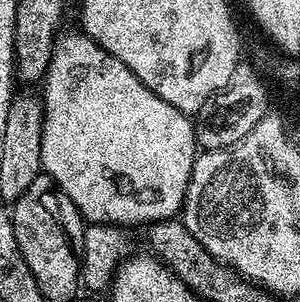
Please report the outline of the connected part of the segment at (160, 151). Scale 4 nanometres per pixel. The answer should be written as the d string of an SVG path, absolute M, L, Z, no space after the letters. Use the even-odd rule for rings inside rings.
M76 31L76 33L60 32L55 38L55 50L53 59L49 63L49 71L45 80L42 82L41 100L43 103L43 130L41 131L41 163L43 164L42 172L54 179L69 195L69 199L79 209L80 215L84 222L94 223L97 225L117 225L120 227L132 227L131 225L143 225L154 223L156 221L166 221L174 218L182 210L185 191L189 187L189 175L193 171L193 163L197 156L197 146L195 143L195 127L192 118L188 114L177 111L165 99L161 99L121 59L109 55L98 43L86 33Z

